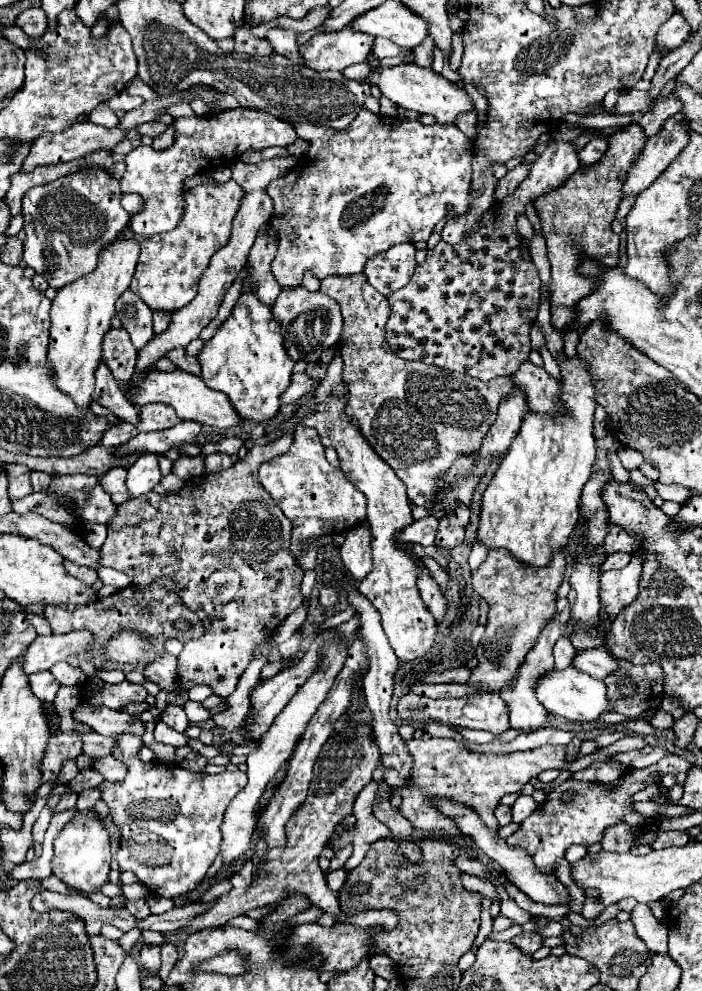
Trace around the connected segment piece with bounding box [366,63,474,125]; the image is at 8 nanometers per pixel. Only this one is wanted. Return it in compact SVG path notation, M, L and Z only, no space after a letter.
M398 65L398 67L390 67L390 69L378 69L378 71L372 71L366 81L370 85L378 85L380 91L390 99L394 101L398 107L404 107L404 109L412 109L416 113L428 113L432 117L436 117L436 123L440 125L454 125L456 119L462 115L462 113L470 113L474 111L474 105L472 105L472 99L468 95L468 91L464 87L458 87L456 83L448 81L444 75L440 73L434 73L432 69L422 69L418 65Z

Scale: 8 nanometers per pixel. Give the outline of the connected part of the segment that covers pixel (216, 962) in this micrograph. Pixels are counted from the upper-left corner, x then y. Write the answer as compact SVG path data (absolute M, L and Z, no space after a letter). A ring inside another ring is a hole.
M232 951L222 953L222 957L216 957L200 965L200 971L220 971L224 975L238 975L238 973L244 973L244 969L246 969L244 959Z

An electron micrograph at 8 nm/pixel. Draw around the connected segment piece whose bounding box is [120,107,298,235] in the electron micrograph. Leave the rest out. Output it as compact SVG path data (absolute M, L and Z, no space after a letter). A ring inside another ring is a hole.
M244 107L228 109L228 111L222 111L216 115L208 115L208 117L180 117L180 119L174 119L174 127L176 127L176 141L172 147L168 147L164 151L156 151L152 147L140 145L126 155L126 171L120 179L120 191L136 193L144 201L142 211L138 211L130 217L130 229L138 235L156 235L156 233L172 231L178 227L178 223L182 219L182 211L184 211L186 177L194 177L198 173L208 173L212 167L226 165L230 161L228 153L244 153L246 149L264 149L264 147L274 147L274 145L288 147L298 139L292 123L276 119L270 113L256 111L256 109L244 109Z

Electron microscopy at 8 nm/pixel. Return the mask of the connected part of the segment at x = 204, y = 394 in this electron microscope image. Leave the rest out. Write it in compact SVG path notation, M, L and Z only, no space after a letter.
M176 369L172 373L162 373L162 371L148 373L148 381L144 381L144 387L140 389L140 393L136 393L136 397L132 397L132 403L138 407L148 405L148 403L164 403L164 405L174 407L174 411L180 419L196 421L200 425L214 427L214 429L232 429L232 427L238 427L244 423L244 417L240 417L240 413L228 401L226 393L208 389L200 377L184 373L180 369Z

